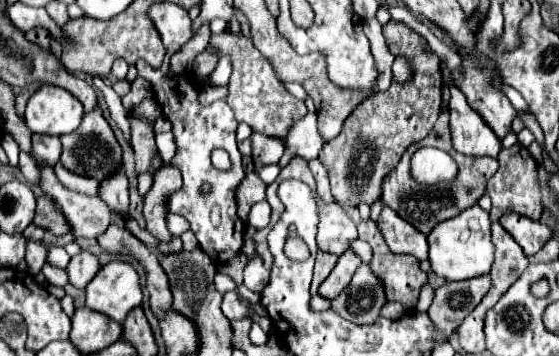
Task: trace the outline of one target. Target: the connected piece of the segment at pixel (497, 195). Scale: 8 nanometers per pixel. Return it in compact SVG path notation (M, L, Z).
M520 143L512 145L510 149L502 149L498 173L488 181L488 195L492 201L492 210L489 211L491 222L498 221L503 213L514 211L533 220L539 220L542 215L542 199L540 199L540 183L538 183L538 163L528 153L526 147Z

